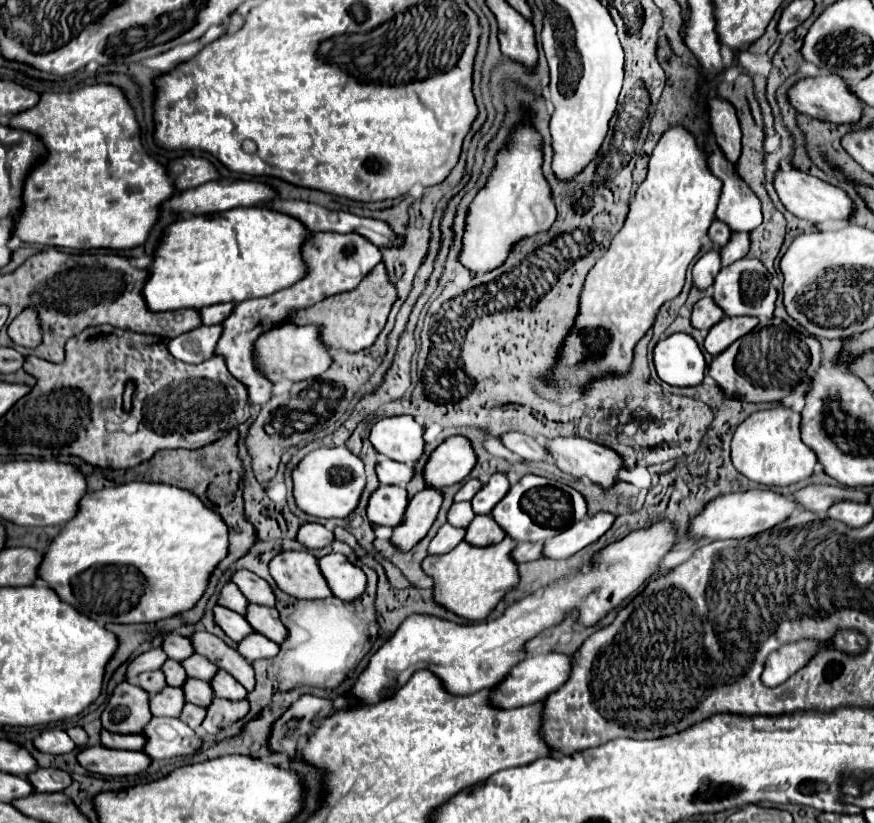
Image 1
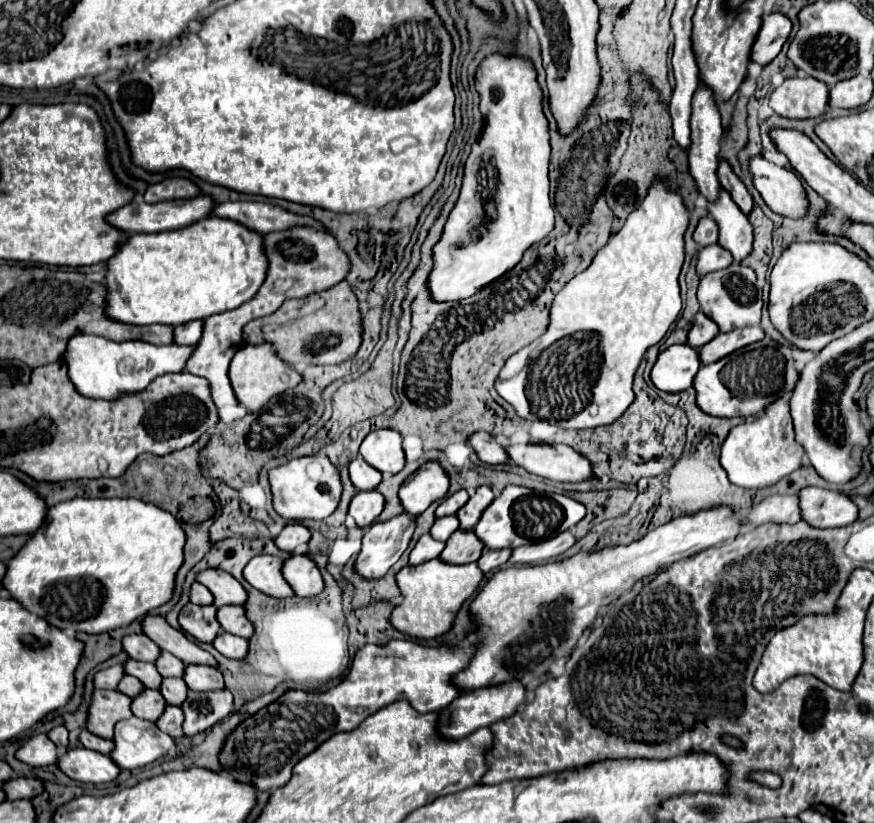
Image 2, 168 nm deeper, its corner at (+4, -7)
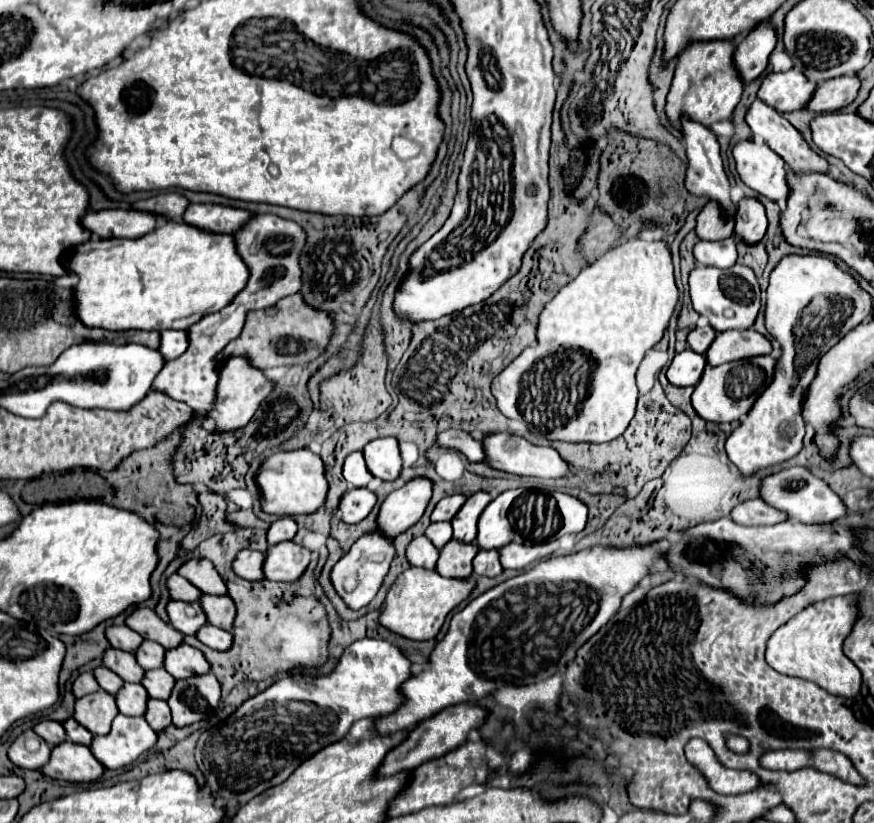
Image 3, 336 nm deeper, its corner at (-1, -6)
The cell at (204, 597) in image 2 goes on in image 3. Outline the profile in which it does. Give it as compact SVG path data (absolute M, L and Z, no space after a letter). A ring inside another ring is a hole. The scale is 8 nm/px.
M172 574L168 580L166 580L166 586L168 586L168 592L170 592L170 598L172 600L184 600L184 602L196 602L202 592L196 590L196 586L192 586L186 578L178 576L178 574Z

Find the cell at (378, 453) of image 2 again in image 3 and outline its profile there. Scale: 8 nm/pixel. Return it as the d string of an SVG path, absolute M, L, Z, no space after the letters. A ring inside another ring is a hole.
M376 438L364 446L366 468L380 480L396 480L402 470L402 458L396 438Z

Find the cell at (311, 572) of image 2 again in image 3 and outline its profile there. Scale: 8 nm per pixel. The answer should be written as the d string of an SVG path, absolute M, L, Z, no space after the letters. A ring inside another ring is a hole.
M278 542L264 552L264 578L276 582L294 582L310 562L310 552L294 542Z

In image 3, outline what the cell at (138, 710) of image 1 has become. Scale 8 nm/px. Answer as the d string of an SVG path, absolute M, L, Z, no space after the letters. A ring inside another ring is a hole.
M96 690L94 694L82 696L74 704L74 718L92 734L108 734L110 724L118 708L114 704L114 696L106 694L104 690Z

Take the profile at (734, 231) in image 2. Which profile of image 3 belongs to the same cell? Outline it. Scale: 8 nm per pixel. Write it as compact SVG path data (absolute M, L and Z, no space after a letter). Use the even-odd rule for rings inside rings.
M682 122L682 136L684 136L684 144L686 144L686 154L688 154L686 188L696 196L706 196L710 200L716 200L722 206L722 210L726 210L726 214L734 216L736 208L730 202L730 184L728 184L728 176L722 166L720 144L718 144L716 136L710 130L706 130L704 126L698 126L698 122Z

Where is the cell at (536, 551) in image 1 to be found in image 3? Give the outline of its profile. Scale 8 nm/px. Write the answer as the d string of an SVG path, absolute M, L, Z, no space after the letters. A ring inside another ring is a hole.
M480 550L472 562L474 574L478 576L498 576L502 574L502 566L498 562L498 550Z

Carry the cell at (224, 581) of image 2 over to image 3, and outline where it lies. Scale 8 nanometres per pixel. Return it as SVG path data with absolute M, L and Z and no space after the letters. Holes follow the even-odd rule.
M190 558L180 568L178 574L190 580L200 592L204 594L226 594L226 584L222 582L220 574L214 570L214 564L206 558Z

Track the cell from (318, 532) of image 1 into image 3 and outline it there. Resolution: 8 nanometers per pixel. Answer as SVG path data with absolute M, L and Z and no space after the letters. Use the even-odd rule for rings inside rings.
M278 518L278 520L272 522L270 528L268 528L268 534L266 534L268 544L272 546L274 542L292 540L292 538L296 536L296 530L298 530L298 526L296 526L296 522L294 522L292 518Z

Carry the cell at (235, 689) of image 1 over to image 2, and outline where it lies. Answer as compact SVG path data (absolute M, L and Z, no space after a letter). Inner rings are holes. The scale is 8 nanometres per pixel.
M187 665L183 681L187 683L187 687L191 691L199 691L199 693L205 693L205 691L223 691L225 689L223 675L215 667Z

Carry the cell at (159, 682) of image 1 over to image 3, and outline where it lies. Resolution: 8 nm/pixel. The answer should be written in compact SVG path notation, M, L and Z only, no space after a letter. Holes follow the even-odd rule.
M98 666L98 668L90 670L90 672L94 674L98 686L100 686L104 692L108 692L108 694L116 694L116 692L120 690L120 686L124 684L122 678L118 678L118 674L114 674L112 670L106 670L104 666Z

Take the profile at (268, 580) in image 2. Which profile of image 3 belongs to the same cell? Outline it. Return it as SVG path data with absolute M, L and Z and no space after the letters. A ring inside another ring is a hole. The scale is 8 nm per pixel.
M240 550L232 562L232 570L250 582L262 580L262 552L256 550Z

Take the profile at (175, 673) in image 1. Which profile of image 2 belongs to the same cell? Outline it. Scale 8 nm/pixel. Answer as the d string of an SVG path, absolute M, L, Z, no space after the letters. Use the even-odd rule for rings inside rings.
M131 659L131 661L125 663L125 669L127 669L129 675L137 677L145 687L149 687L149 689L159 689L161 687L163 677L159 675L159 671L153 663L141 663L141 661Z

